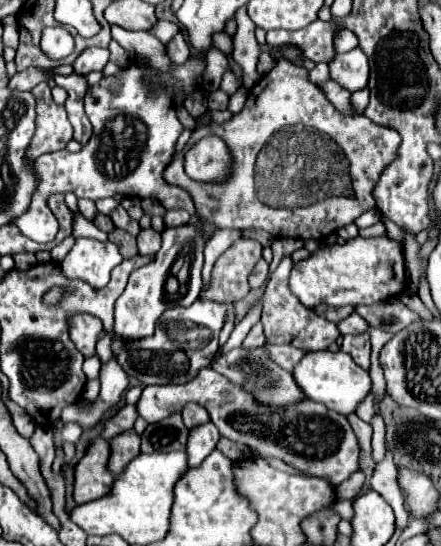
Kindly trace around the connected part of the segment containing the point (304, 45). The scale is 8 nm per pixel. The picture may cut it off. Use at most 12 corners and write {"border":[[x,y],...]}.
{"border":[[335,24],[267,32],[269,46],[295,44],[315,64],[336,54]]}

